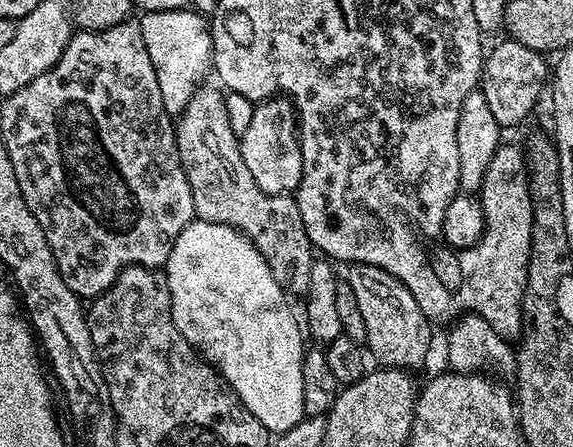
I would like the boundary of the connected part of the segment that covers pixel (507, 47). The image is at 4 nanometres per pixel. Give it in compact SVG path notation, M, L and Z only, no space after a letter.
M504 40L493 51L484 55L481 63L481 81L479 89L487 99L495 120L502 128L517 126L537 106L541 98L541 89L546 89L551 70L545 67L546 55L539 50L527 48L512 40Z

